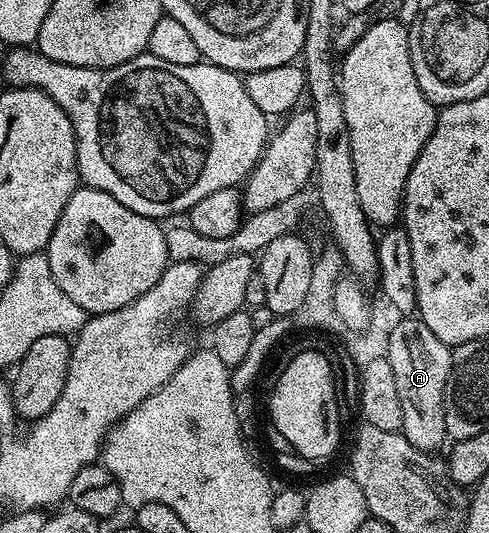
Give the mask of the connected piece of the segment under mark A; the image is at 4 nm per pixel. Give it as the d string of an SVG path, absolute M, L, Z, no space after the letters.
M403 317L398 321L400 323L392 329L391 336L387 339L385 357L389 365L393 365L393 377L397 380L397 394L401 397L401 421L403 422L401 434L409 441L409 445L413 445L417 450L435 453L435 450L449 439L445 429L445 389L451 372L452 348L442 343L434 335L433 329L429 329L429 325L425 325L422 319Z

